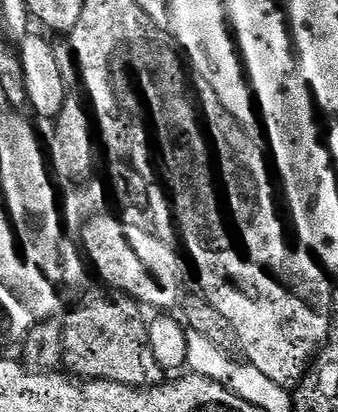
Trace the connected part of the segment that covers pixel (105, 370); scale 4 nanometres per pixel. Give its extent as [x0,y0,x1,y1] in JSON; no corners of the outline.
[62,296,166,389]

